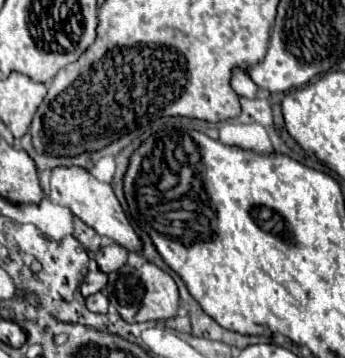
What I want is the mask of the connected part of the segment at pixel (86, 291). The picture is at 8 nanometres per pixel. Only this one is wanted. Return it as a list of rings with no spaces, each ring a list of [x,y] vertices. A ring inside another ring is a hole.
[[[92,268],[92,270],[88,272],[88,276],[84,278],[84,282],[82,282],[82,286],[80,286],[80,292],[82,292],[84,298],[88,298],[88,296],[100,292],[104,286],[106,286],[106,274],[100,272],[98,268]]]

